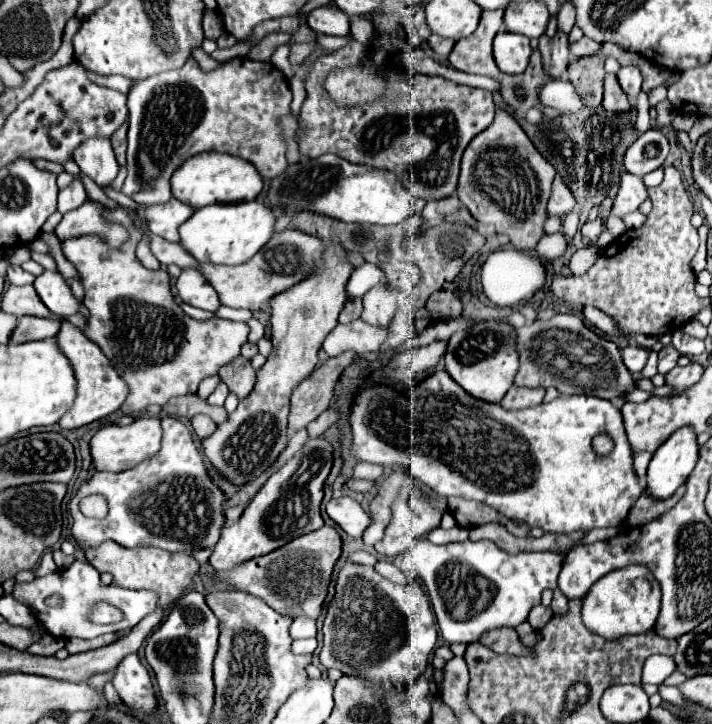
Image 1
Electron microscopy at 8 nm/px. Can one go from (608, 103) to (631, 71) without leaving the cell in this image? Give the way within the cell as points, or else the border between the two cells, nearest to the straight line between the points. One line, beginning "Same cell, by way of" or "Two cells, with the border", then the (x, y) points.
Two cells, with the border (616, 74), (618, 83), (621, 85), (623, 92), (625, 92), (625, 94), (630, 98), (630, 101), (633, 103)

